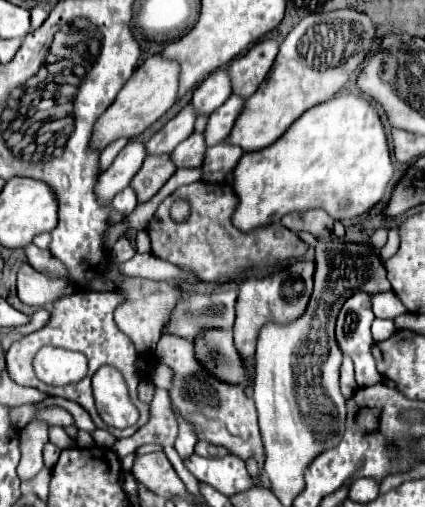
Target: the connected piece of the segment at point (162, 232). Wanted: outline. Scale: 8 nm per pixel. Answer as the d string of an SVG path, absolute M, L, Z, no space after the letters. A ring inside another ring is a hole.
M194 182L178 188L158 206L152 220L146 226L146 232L150 234L152 242L152 254L174 266L184 266L188 270L194 270L194 274L206 282L232 272L262 268L288 258L300 258L306 254L308 246L298 238L298 234L286 230L280 224L256 228L252 234L242 234L240 230L236 230L230 222L236 204L238 198L234 196L232 186L226 182L224 184ZM176 198L184 198L192 206L192 214L184 224L176 224L174 220L170 220L170 204Z

